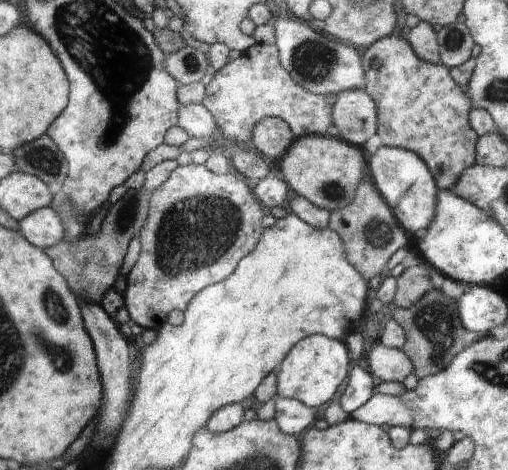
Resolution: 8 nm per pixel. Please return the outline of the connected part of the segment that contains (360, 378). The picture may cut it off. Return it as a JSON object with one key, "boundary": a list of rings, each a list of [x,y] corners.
{"boundary":[[[355,365],[352,374],[349,374],[347,388],[339,398],[341,408],[351,417],[357,408],[361,408],[373,396],[374,388],[372,375]]]}

